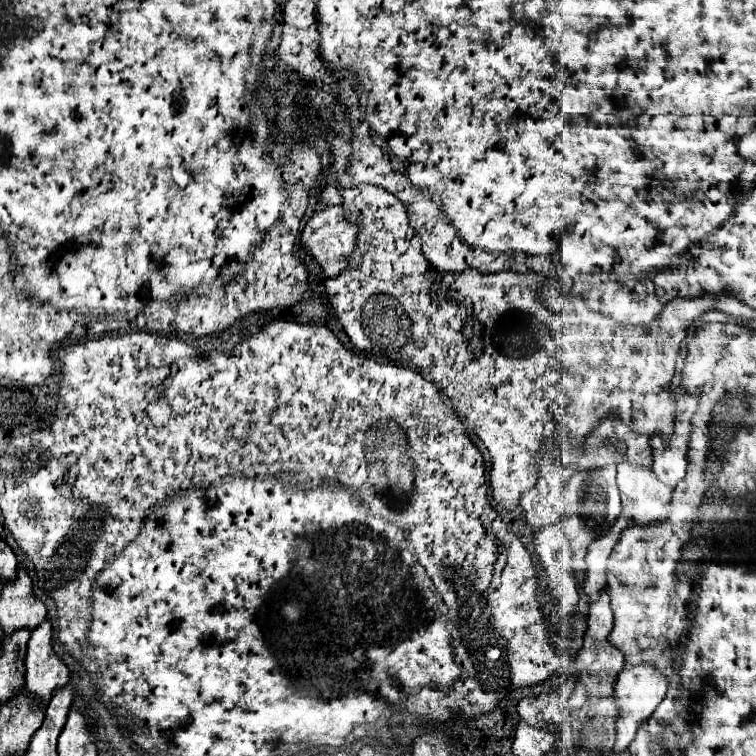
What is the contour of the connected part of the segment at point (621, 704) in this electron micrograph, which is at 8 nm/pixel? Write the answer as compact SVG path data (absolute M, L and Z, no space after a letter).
M627 665L623 667L623 671L617 677L615 683L615 697L617 697L617 707L619 707L619 715L621 719L617 721L617 743L613 747L613 751L623 751L623 747L629 747L629 743L625 743L627 735L635 737L635 731L639 727L639 723L647 717L651 717L651 713L655 711L655 707L663 701L667 693L667 677L655 667L655 665Z

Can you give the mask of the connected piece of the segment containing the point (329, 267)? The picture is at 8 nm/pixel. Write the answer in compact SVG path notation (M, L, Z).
M327 205L321 211L313 213L309 223L305 225L305 231L301 235L301 243L313 255L313 259L321 263L323 277L335 277L335 275L339 275L339 271L343 271L349 265L349 255L357 249L359 229L361 229L361 225L357 221L351 223L345 217L343 205L337 205L337 207Z

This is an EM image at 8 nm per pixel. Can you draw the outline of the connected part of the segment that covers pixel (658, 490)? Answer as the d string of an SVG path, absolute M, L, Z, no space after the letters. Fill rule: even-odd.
M621 463L617 467L617 487L621 493L623 513L637 525L651 525L667 519L667 503L673 489L657 479L651 467Z

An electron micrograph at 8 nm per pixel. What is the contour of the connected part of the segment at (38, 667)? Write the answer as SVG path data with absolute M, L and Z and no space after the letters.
M49 617L31 633L25 667L27 687L31 687L35 695L43 695L47 701L55 687L69 681L69 669L53 649L53 625Z

